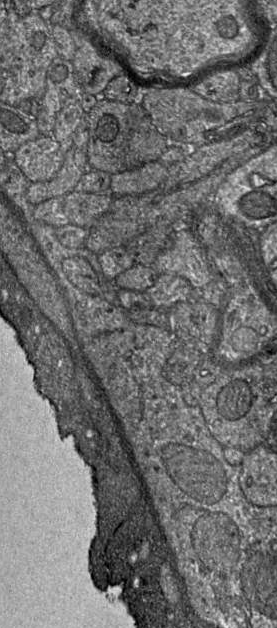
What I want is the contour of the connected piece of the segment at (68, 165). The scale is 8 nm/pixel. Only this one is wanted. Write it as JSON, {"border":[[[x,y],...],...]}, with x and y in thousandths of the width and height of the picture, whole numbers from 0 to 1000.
{"border":[[[267,234],[235,245],[235,255],[177,288],[112,291],[97,317],[126,328],[188,315],[231,315],[285,299],[285,291],[318,271],[314,240]]]}

